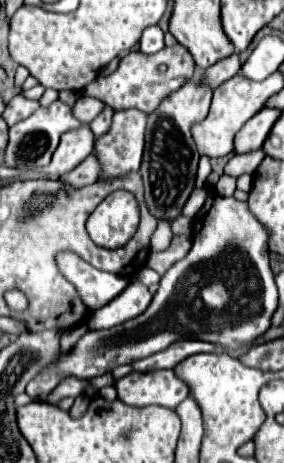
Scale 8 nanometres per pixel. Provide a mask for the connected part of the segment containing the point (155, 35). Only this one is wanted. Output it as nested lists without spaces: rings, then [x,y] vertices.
[[[160,26],[146,28],[146,32],[142,34],[142,40],[140,40],[140,52],[156,54],[162,48],[164,48],[164,32],[160,30]]]

